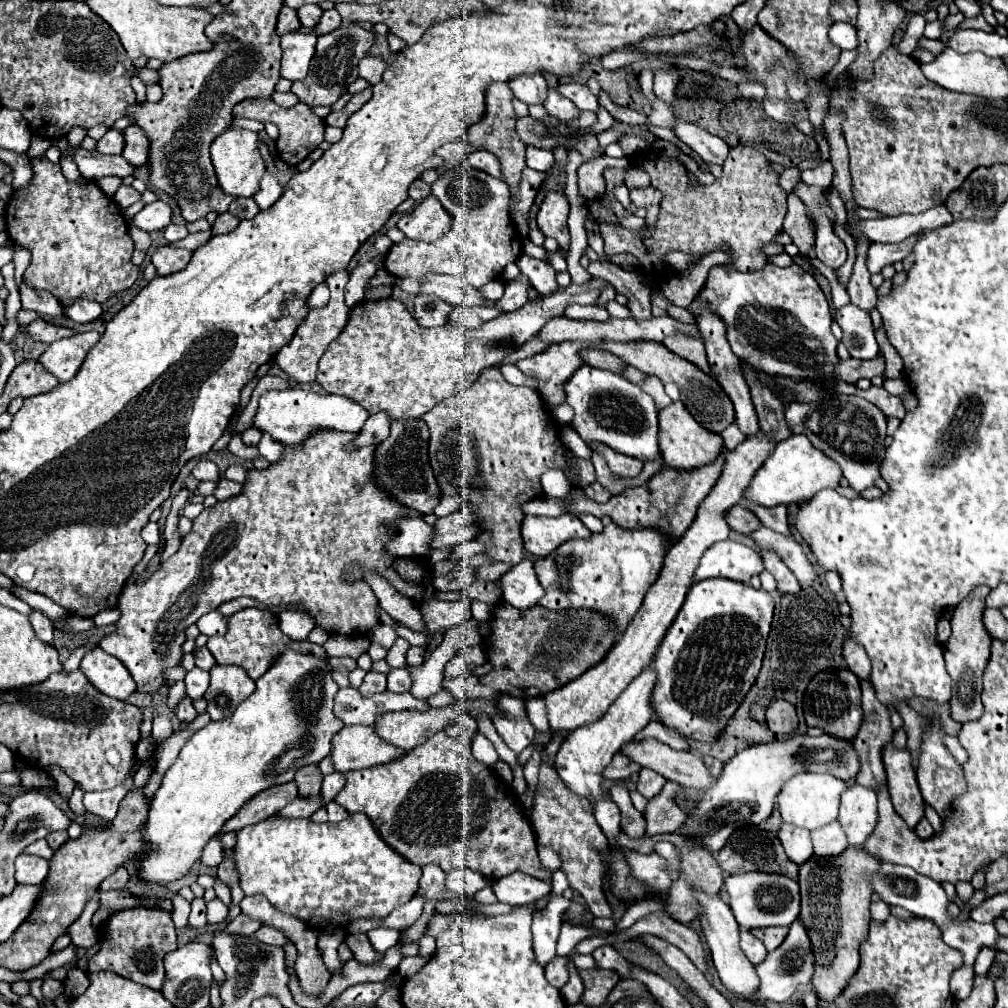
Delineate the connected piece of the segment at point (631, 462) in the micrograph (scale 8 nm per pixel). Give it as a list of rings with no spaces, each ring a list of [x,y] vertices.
[[[593,442],[591,444],[591,450],[597,452],[599,456],[603,456],[611,468],[611,472],[615,472],[617,476],[637,476],[643,468],[643,464],[637,460],[637,458],[631,458],[631,456],[625,456],[625,454],[619,454],[615,452],[613,448],[601,444],[601,442]]]

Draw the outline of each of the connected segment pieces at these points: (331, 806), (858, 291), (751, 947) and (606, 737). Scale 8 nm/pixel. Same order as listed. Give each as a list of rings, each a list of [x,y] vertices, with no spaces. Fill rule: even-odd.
[[[332,800],[326,806],[326,810],[328,814],[328,820],[331,823],[340,822],[341,820],[344,820],[348,816],[348,812],[339,804],[337,804],[334,800]]]
[[[857,234],[855,240],[857,240],[857,262],[853,266],[853,274],[849,278],[847,292],[849,292],[851,304],[869,312],[877,304],[877,290],[871,284],[871,274],[869,274],[867,264],[865,264],[867,250],[869,250],[871,242],[869,242],[869,238],[865,238],[861,234]]]
[[[749,930],[741,932],[741,950],[745,952],[745,956],[749,958],[751,964],[761,964],[761,960],[765,960],[765,956],[767,956],[763,942],[759,938],[755,938]]]
[[[643,668],[643,672],[619,694],[619,698],[609,706],[609,710],[595,722],[585,724],[573,732],[567,734],[565,742],[561,744],[555,760],[555,770],[561,776],[561,780],[567,784],[567,788],[583,796],[587,800],[593,800],[593,816],[597,824],[601,826],[603,834],[617,842],[621,828],[619,828],[619,808],[611,800],[611,794],[607,788],[603,788],[605,776],[603,770],[611,764],[611,758],[621,750],[623,744],[631,742],[637,732],[641,732],[653,718],[653,706],[651,706],[651,694],[655,688],[657,674],[653,668]]]

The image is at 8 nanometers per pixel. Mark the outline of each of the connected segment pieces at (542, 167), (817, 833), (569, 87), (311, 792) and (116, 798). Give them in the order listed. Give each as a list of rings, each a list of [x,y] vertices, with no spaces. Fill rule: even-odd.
[[[527,148],[527,166],[539,172],[547,172],[555,164],[553,152],[537,150],[537,148]]]
[[[839,820],[813,830],[811,840],[813,840],[813,850],[817,856],[837,856],[847,848],[847,836]]]
[[[569,82],[569,84],[561,84],[557,86],[557,90],[567,96],[579,110],[591,110],[595,112],[599,108],[597,96],[593,96],[593,92],[589,90],[587,84],[577,84],[577,82]]]
[[[305,766],[301,770],[297,770],[295,782],[299,786],[299,794],[301,796],[315,796],[321,790],[321,772],[317,766]]]
[[[123,784],[111,788],[111,790],[105,790],[105,792],[85,792],[85,798],[83,798],[83,804],[85,809],[99,817],[106,822],[111,822],[115,818],[119,804],[125,794],[127,794],[129,788],[125,788]]]

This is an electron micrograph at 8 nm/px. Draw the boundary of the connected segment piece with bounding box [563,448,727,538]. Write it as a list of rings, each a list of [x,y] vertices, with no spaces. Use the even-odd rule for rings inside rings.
[[[723,448],[723,452],[713,462],[699,466],[699,468],[693,468],[693,470],[679,470],[679,468],[671,468],[665,464],[651,480],[647,480],[645,484],[641,484],[637,488],[627,488],[623,494],[613,496],[607,504],[599,504],[599,502],[591,500],[585,494],[583,486],[573,482],[573,468],[571,468],[569,470],[571,486],[567,492],[569,500],[563,500],[563,506],[569,508],[569,512],[573,516],[593,514],[593,516],[601,518],[603,514],[607,514],[607,516],[611,516],[611,520],[615,524],[621,524],[623,528],[647,528],[647,526],[665,528],[665,532],[669,532],[669,536],[679,538],[693,524],[699,504],[707,498],[707,494],[711,492],[711,488],[719,480],[723,464],[725,464],[725,454],[727,454],[727,448]]]

